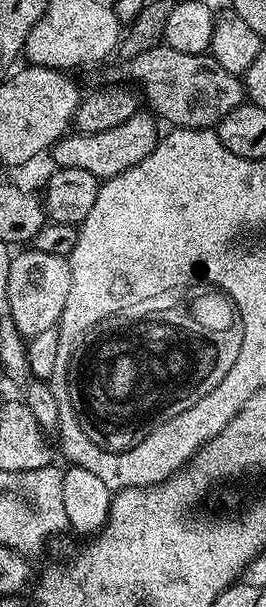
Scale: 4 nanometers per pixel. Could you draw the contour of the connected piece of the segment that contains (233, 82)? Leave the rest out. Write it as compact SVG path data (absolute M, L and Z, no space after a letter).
M161 46L154 50L146 50L146 54L138 54L138 58L123 61L122 67L124 67L124 76L128 79L125 81L135 85L143 103L147 107L149 104L153 108L151 111L161 121L164 119L168 126L215 129L219 120L226 118L230 110L234 110L246 100L243 79L230 74L230 70L218 66L218 62L210 54L182 54L182 50Z

